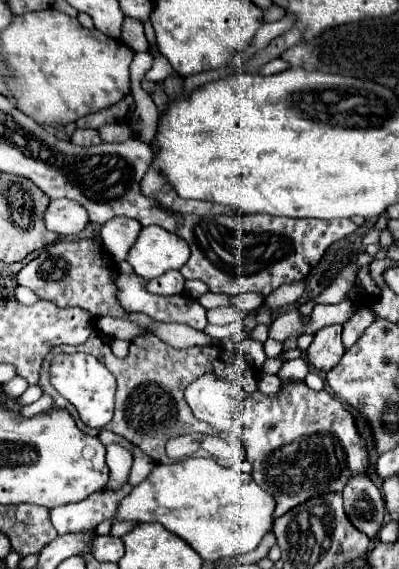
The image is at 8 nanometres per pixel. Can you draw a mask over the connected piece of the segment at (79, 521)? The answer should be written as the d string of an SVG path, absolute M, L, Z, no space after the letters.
M124 483L120 489L100 489L88 499L78 503L68 503L50 509L52 525L58 535L66 533L92 533L98 523L112 519L118 513L118 501L130 495L132 485Z

